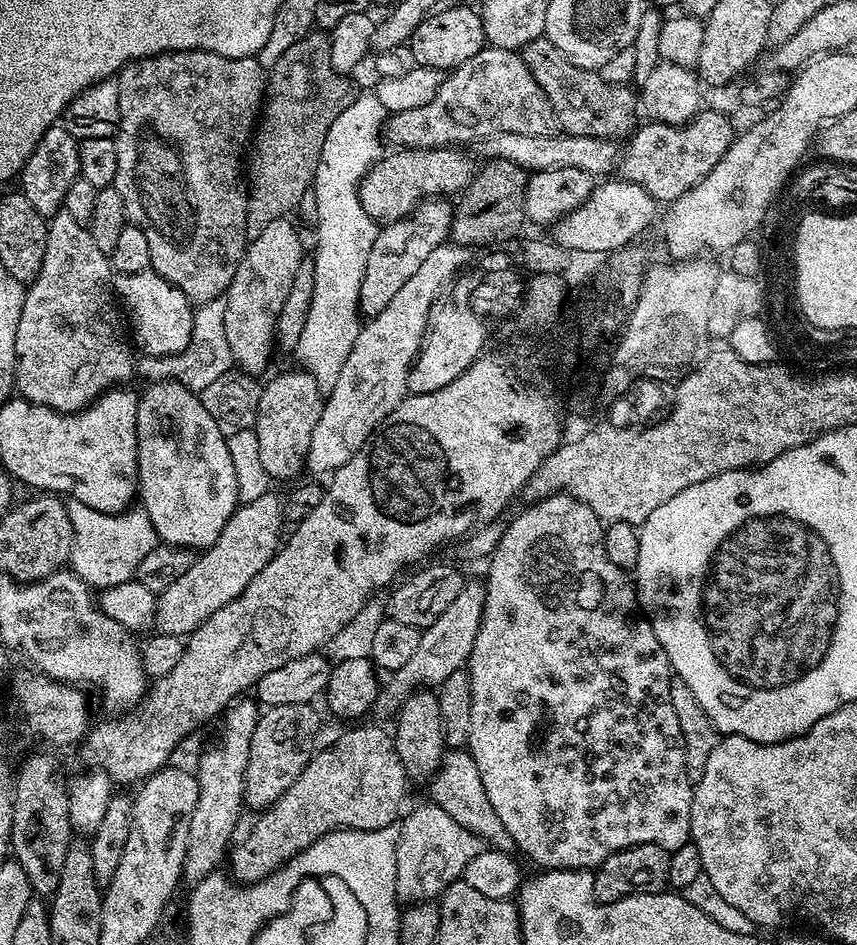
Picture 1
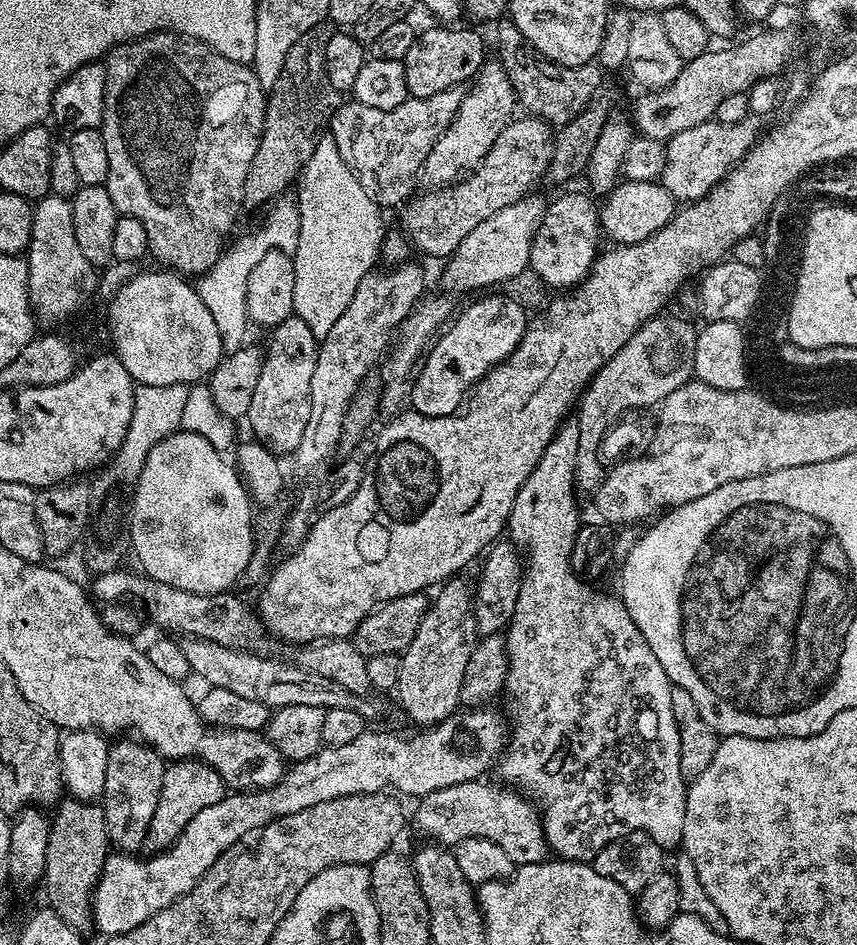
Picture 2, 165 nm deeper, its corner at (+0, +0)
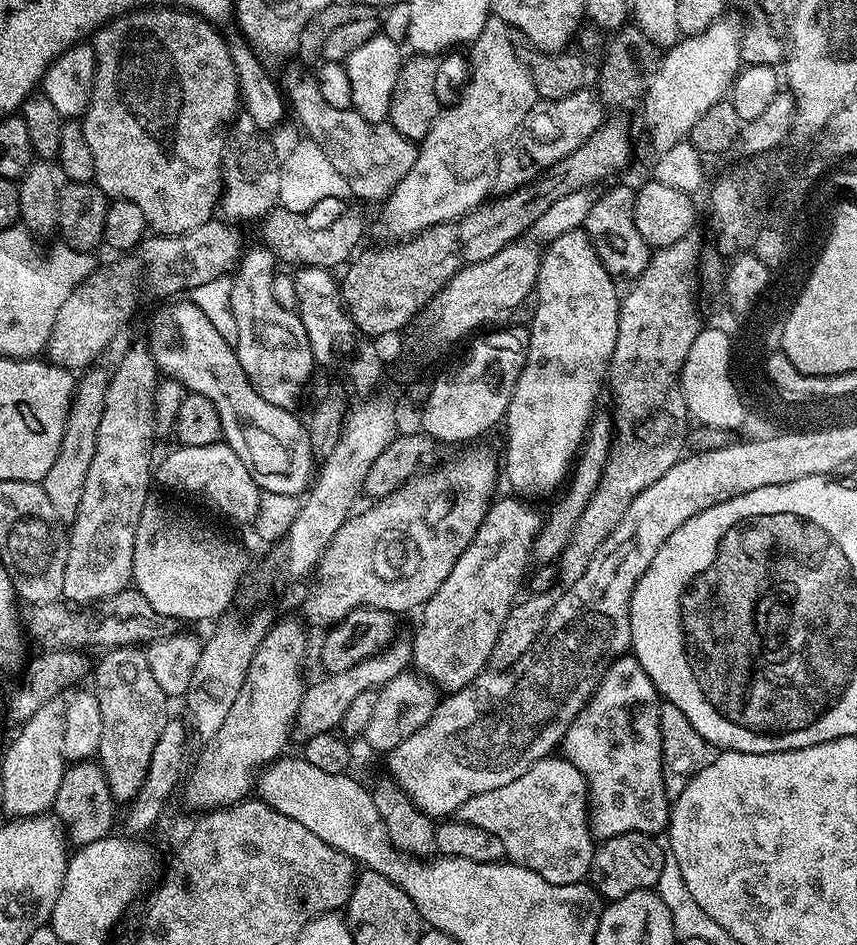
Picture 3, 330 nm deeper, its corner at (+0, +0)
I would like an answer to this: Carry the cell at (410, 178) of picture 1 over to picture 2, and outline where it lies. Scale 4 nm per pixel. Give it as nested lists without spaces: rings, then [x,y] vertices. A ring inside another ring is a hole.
[[[522,116],[513,118],[506,130],[498,134],[494,146],[490,146],[490,154],[482,158],[471,174],[421,196],[413,195],[403,205],[399,227],[415,251],[417,248],[428,256],[452,257],[458,246],[462,246],[462,238],[466,238],[478,222],[486,222],[486,218],[498,214],[498,210],[506,210],[506,206],[524,199],[540,179],[547,177],[554,147],[553,129],[547,120],[538,116]]]

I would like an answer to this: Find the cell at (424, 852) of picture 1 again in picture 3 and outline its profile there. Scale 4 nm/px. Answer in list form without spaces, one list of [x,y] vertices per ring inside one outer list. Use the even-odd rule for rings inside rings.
[[[563,755],[546,756],[534,762],[526,774],[518,774],[514,782],[506,782],[506,786],[498,786],[498,790],[486,790],[482,794],[474,794],[474,798],[466,798],[454,816],[464,824],[478,826],[494,834],[494,838],[502,842],[504,855],[511,863],[542,874],[546,882],[579,884],[591,873],[596,844],[588,825],[588,783],[578,766],[565,760]]]

